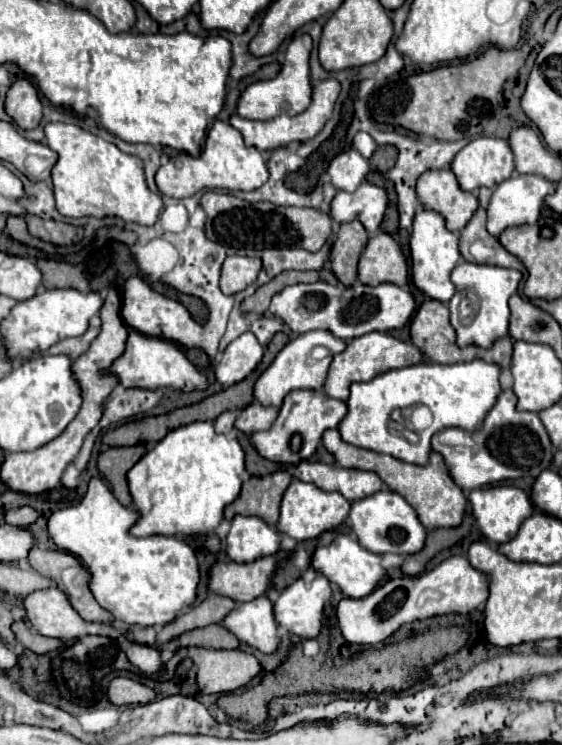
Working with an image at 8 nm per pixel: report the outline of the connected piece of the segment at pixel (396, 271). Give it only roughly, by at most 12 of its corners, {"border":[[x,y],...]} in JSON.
{"border":[[384,231],[370,237],[358,263],[364,285],[404,287],[408,265]]}

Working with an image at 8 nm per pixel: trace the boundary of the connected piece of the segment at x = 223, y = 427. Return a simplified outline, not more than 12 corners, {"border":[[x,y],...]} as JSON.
{"border":[[224,411],[214,427],[218,433],[230,433],[236,411]]}

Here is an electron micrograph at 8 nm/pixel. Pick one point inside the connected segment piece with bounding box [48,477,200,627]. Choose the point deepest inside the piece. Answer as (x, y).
(148, 581)

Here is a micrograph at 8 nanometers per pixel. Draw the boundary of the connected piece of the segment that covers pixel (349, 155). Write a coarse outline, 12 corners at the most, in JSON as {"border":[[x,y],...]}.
{"border":[[356,149],[332,159],[328,175],[336,189],[354,193],[368,161]]}

